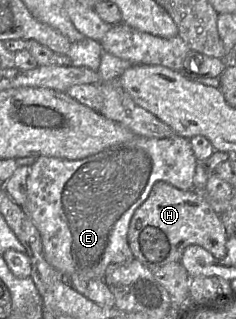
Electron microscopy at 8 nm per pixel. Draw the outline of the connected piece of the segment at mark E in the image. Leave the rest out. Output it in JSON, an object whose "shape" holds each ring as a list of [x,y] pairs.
{"shape":[[[136,135],[127,142],[79,160],[39,156],[30,166],[27,198],[22,209],[38,229],[44,257],[53,268],[66,279],[78,276],[104,280],[110,265],[135,259],[127,239],[130,221],[154,184],[165,182],[180,190],[192,190],[196,165],[189,139],[181,136],[149,138]]]}

